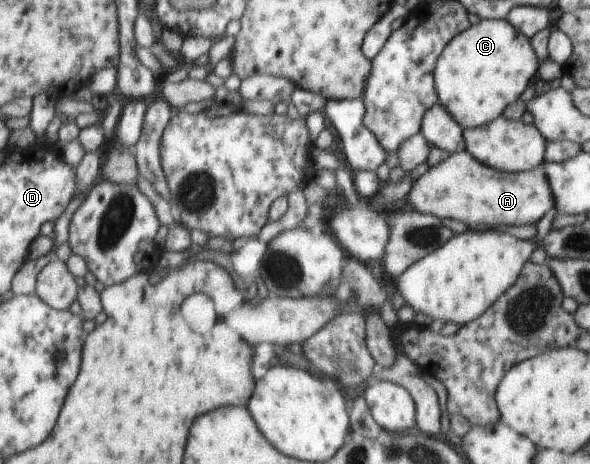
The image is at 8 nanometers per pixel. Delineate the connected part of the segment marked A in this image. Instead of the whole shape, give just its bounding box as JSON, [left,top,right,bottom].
[400,151,555,226]

